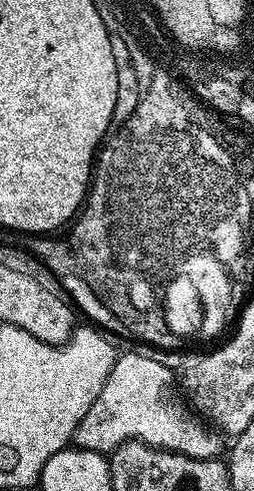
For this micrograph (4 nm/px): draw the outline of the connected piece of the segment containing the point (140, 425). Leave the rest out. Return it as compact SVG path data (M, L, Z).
M132 350L129 354L121 353L117 357L108 383L102 388L98 400L94 400L90 412L82 416L78 428L72 433L71 445L108 456L122 443L139 440L147 446L156 447L157 450L173 450L176 454L185 454L191 458L215 458L221 453L219 437L221 438L221 435L213 432L207 421L201 420L194 413L193 407L186 401L178 385L177 375L176 378L172 375L172 370L167 364L151 358L148 354L139 354L138 351Z

